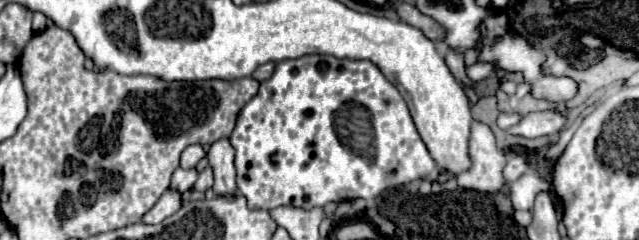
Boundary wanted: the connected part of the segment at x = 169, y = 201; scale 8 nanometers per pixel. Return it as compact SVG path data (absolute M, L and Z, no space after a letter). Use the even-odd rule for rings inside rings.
M167 190L163 196L157 200L157 204L143 216L145 224L159 224L165 218L173 216L181 208L181 194L177 190Z

